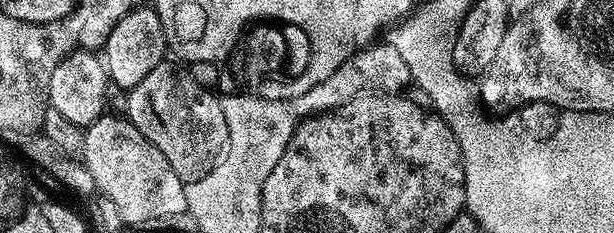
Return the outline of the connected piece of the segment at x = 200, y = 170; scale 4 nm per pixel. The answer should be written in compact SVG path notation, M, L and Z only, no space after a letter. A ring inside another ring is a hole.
M165 61L154 65L154 69L127 92L126 118L170 161L170 169L187 185L207 180L215 171L228 145L228 130L220 99L209 88L198 85L198 81L190 77L187 66L176 63Z

